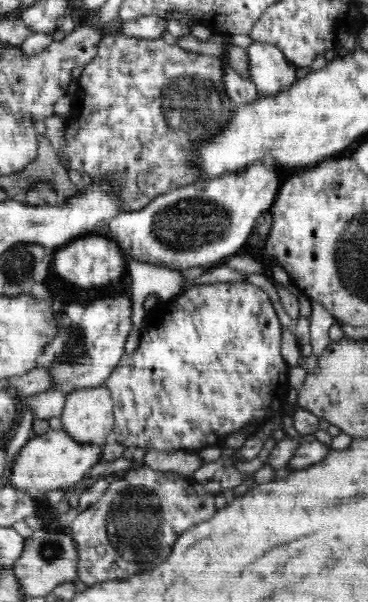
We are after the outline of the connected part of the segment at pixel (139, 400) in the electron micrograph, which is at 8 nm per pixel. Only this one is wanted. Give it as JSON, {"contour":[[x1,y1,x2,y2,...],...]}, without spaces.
{"contour":[[247,281,241,282,213,282,210,284,192,286,175,298,161,300,154,309,154,316,148,320,148,326,142,330,142,340,138,346,138,352,121,356,117,367,110,373,106,380,106,386,112,394,115,402,114,428,112,438,126,447,154,448,157,451,178,451,178,448,189,448,190,451,198,451,202,448,216,446,220,444,228,434,244,428,250,422,264,420,272,416,276,410,282,410,284,404,289,400,290,384,288,384,288,372,290,367,284,360,281,353,280,341,281,330,280,320,274,312,274,306,268,294,260,287]]}

